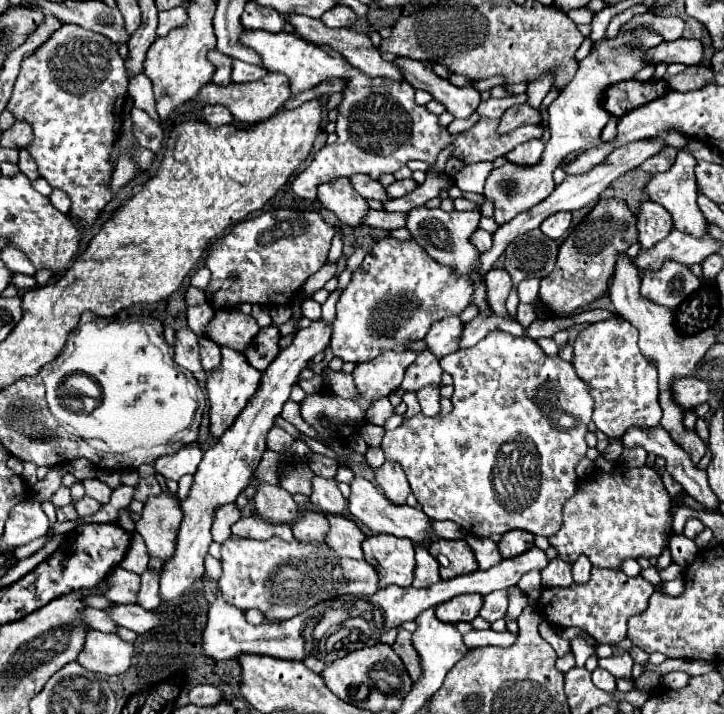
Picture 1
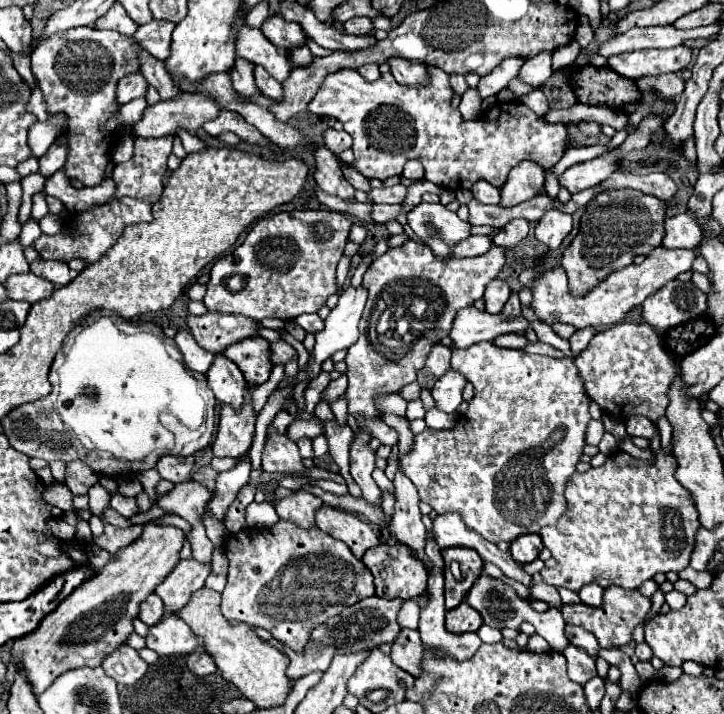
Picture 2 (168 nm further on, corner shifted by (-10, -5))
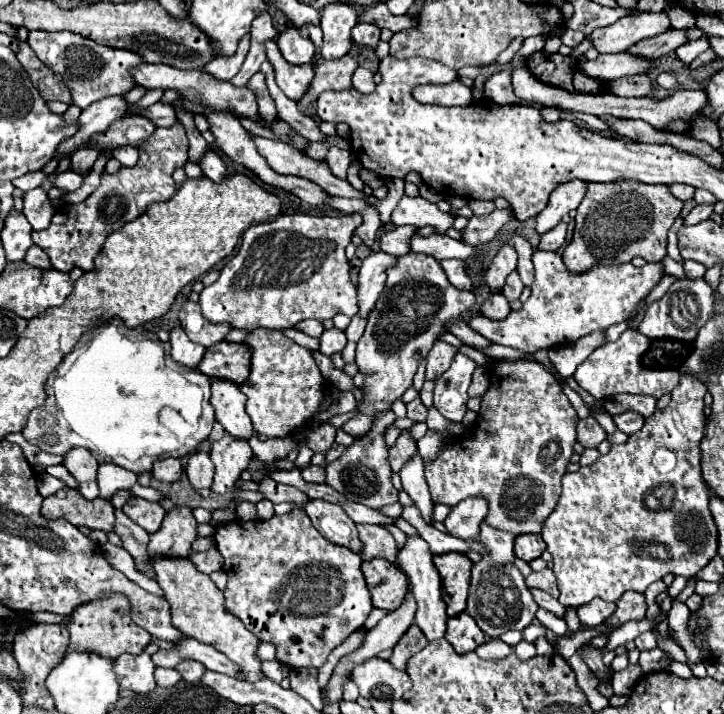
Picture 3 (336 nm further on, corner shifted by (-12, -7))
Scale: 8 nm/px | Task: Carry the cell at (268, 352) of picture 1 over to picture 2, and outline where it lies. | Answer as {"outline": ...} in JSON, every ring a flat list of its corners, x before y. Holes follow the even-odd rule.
{"outline":[[250,336,250,340,240,340,222,352,228,360,232,360,244,374,248,386,258,386,268,380,272,364,268,360,270,342,260,336]]}

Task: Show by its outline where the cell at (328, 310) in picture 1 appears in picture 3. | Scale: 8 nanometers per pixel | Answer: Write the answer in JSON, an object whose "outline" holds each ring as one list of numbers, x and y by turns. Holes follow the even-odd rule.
{"outline":[[410,225,398,226,392,232,382,235,380,248,385,253,403,256,410,252,409,242,416,228]]}

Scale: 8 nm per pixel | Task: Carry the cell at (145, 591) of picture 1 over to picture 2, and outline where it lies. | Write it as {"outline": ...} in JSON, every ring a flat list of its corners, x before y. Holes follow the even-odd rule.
{"outline":[[194,558,180,560,174,572,168,574,162,584,156,586,156,594,162,598,164,608,168,612,176,612,182,606,186,606,190,594,204,586,204,580,210,572,212,572,210,564,202,564]]}

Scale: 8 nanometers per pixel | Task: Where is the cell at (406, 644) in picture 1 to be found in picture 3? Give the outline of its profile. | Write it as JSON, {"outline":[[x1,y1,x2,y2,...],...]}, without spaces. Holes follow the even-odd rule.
{"outline":[[412,624,406,630,406,634,400,638,400,642,394,646,394,652,390,656,390,664,398,670,406,670,408,658,412,658,416,652,420,652,426,644,428,644,428,640,424,638,422,630,416,624]]}

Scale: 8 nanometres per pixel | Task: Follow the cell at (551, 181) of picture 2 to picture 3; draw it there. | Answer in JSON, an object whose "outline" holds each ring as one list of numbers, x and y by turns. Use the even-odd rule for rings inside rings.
{"outline":[[560,222,552,230,548,230,548,232,544,232,540,236,540,246,538,248,542,248,542,250,558,250,564,244,564,238,566,238,566,224]]}

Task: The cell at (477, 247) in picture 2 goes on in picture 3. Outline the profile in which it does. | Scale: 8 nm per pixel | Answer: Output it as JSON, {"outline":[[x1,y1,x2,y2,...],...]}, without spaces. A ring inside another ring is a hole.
{"outline":[[414,234,412,240,410,240,410,248,412,248,412,252,422,252,422,254,434,256,438,260,444,260,444,258,468,260,478,252,478,246,466,244,466,242,460,242,460,240,452,240,448,236,440,238,436,234,428,236,428,238]]}

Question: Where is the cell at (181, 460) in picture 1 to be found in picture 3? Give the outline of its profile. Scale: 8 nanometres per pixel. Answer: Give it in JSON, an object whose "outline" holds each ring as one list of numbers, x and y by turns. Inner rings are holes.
{"outline":[[176,458,158,460,158,462,154,462,152,476,160,482,176,482,182,476,182,462]]}

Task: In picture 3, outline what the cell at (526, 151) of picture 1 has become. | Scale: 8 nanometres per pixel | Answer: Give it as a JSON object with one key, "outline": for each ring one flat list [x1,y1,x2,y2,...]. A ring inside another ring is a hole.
{"outline":[[502,208,502,210,494,210,492,214,488,216,472,216,468,226,462,230,464,234,464,242,474,242,474,246,484,246,488,244,496,234,498,230,510,222,514,216,514,210,512,208]]}

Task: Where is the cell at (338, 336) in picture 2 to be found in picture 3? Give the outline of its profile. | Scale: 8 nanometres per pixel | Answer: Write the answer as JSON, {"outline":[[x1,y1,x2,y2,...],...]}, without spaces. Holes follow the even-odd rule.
{"outline":[[374,252,368,258,364,258,358,274,358,318,368,318,372,306,376,304,376,298,380,296,384,282,386,282,386,268,396,264,396,256]]}

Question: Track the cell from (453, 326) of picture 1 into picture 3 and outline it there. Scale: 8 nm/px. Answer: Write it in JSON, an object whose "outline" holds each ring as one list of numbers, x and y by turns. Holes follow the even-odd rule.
{"outline":[[538,250,534,252,532,260,536,268,532,296,520,310,512,310,506,320,490,320,480,312,474,312,468,320,472,330,494,344,512,346,524,352,576,342,594,330,606,330,612,324,630,320,636,306,646,300,646,296,664,276,662,262,650,262,642,268,636,268,630,262,624,266,594,266,592,270,576,276,566,270,558,252]]}

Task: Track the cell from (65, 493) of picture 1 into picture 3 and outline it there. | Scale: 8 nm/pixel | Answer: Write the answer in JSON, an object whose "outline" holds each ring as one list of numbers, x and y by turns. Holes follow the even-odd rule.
{"outline":[[74,448,64,456,66,470,76,478,78,484,84,482,94,482,96,480,96,470,98,470,98,462,96,458,92,458,92,454,88,454,88,450,84,448]]}

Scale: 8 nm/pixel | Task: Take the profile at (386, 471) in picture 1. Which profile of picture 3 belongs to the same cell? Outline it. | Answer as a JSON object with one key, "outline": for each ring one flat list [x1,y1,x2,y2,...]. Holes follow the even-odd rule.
{"outline":[[408,536,406,544,398,550,398,566,408,574,410,578,410,586,412,586,412,594,416,598,418,610,416,610,416,624,420,626,420,630,424,632,424,636,428,640,440,640,444,638,446,632,446,604,442,600,442,580,440,574,436,572,436,566,432,562,432,552,428,548,428,542,422,540,420,536]]}

